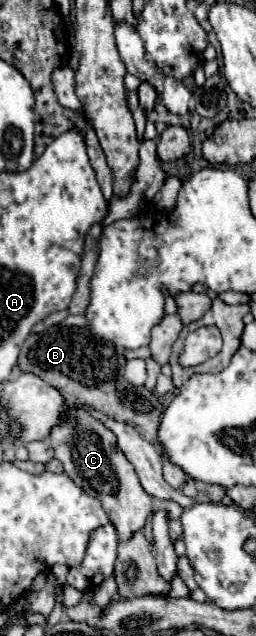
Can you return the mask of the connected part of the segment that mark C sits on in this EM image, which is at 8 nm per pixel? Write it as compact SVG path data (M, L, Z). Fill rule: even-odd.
M72 410L66 418L68 418L68 422L56 426L50 432L48 444L56 452L56 458L64 464L66 474L76 484L82 484L82 488L90 496L98 498L104 504L108 518L112 520L112 524L118 530L120 540L122 542L130 540L132 534L144 530L144 524L154 510L153 498L144 491L138 482L138 476L136 476L132 464L118 450L116 438L110 430L106 430L98 420L90 418L82 410Z

